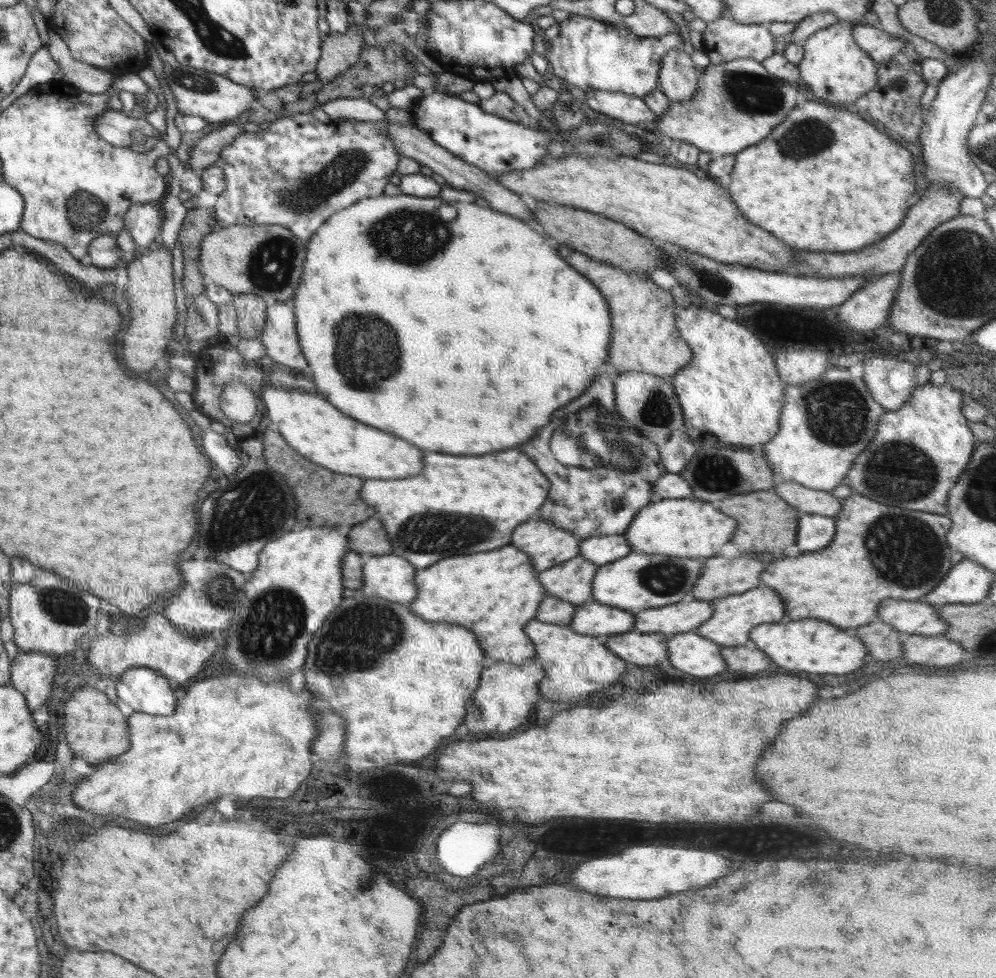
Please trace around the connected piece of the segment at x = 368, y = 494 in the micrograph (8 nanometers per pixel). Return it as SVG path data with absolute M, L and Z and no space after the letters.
M514 448L484 456L452 456L426 451L420 474L397 479L364 479L360 497L375 510L376 517L384 525L392 545L391 553L401 556L417 569L425 569L443 558L488 552L508 545L514 528L528 521L546 502L548 490L548 478L534 466L532 460Z

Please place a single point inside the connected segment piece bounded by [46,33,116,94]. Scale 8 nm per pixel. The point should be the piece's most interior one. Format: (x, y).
(91, 79)

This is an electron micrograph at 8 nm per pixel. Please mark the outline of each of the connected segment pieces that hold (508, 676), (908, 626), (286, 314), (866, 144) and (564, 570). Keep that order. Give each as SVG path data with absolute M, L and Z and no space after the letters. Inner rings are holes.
M538 655L516 666L502 661L491 662L491 665L482 671L480 686L476 688L466 705L466 716L462 723L468 726L470 734L508 734L525 722L534 704L541 699L539 683L543 680L544 667Z
M884 600L878 606L877 618L912 635L939 635L948 630L948 623L939 617L938 607L922 600Z
M292 301L277 302L269 306L266 312L266 322L260 341L268 357L275 363L293 369L307 369L308 361L302 355L298 333L296 333L294 303Z
M805 101L801 102L793 110L788 112L788 116L780 122L778 126L772 129L767 138L758 142L755 146L748 146L748 149L743 149L737 152L736 162L730 174L730 184L727 189L732 197L732 201L736 203L736 207L742 212L742 215L752 221L754 225L772 232L774 236L778 236L780 240L784 240L790 246L796 248L804 248L804 250L828 250L828 252L852 252L852 250L860 250L864 246L870 246L882 238L886 238L890 232L894 232L898 226L906 219L906 214L910 210L908 200L914 194L914 184L916 184L916 160L912 152L905 148L904 144L898 141L894 142L892 138L888 138L886 134L882 134L876 126L863 120L855 108L839 107L838 105L820 104L820 102Z
M576 555L563 564L553 566L538 575L544 592L580 606L592 596L592 581L599 566Z

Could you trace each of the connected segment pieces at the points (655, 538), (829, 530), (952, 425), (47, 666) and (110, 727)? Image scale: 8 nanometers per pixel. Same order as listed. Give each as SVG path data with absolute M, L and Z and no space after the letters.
M695 498L659 500L638 510L630 526L623 533L634 551L677 557L701 558L718 554L718 550L732 538L736 520L718 510L716 504Z
M800 514L795 544L801 553L812 553L826 548L835 534L835 518L821 514Z
M930 382L917 386L906 404L895 411L887 410L880 417L880 424L872 442L854 460L852 470L846 474L842 482L848 484L853 492L883 505L946 515L948 492L958 482L960 474L966 470L976 445L974 434L968 428L969 420L962 415L964 402L962 391L951 386Z
M19 652L12 660L10 684L23 691L32 713L40 709L52 692L58 658L48 653Z
M84 686L76 690L64 706L64 732L66 742L72 749L75 758L82 758L91 765L101 765L119 757L131 748L131 734L128 734L126 718L118 705L112 703L103 692Z

